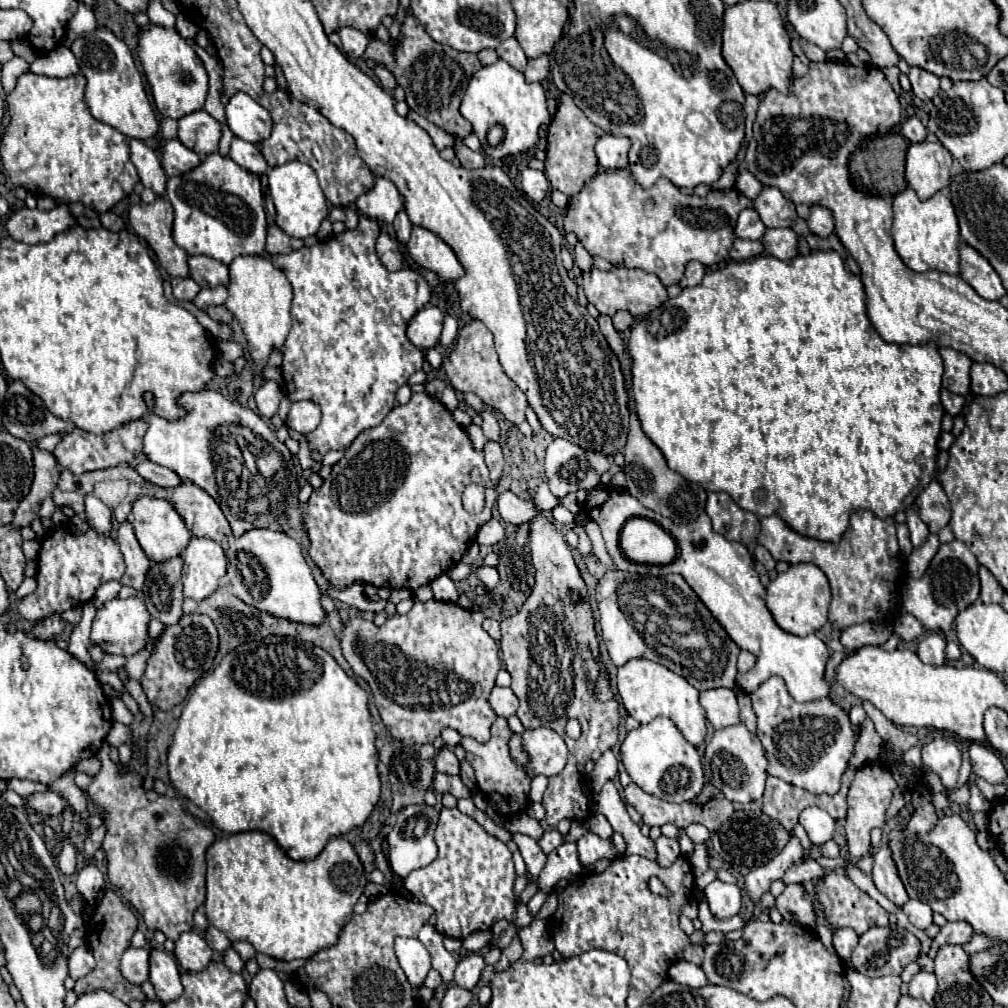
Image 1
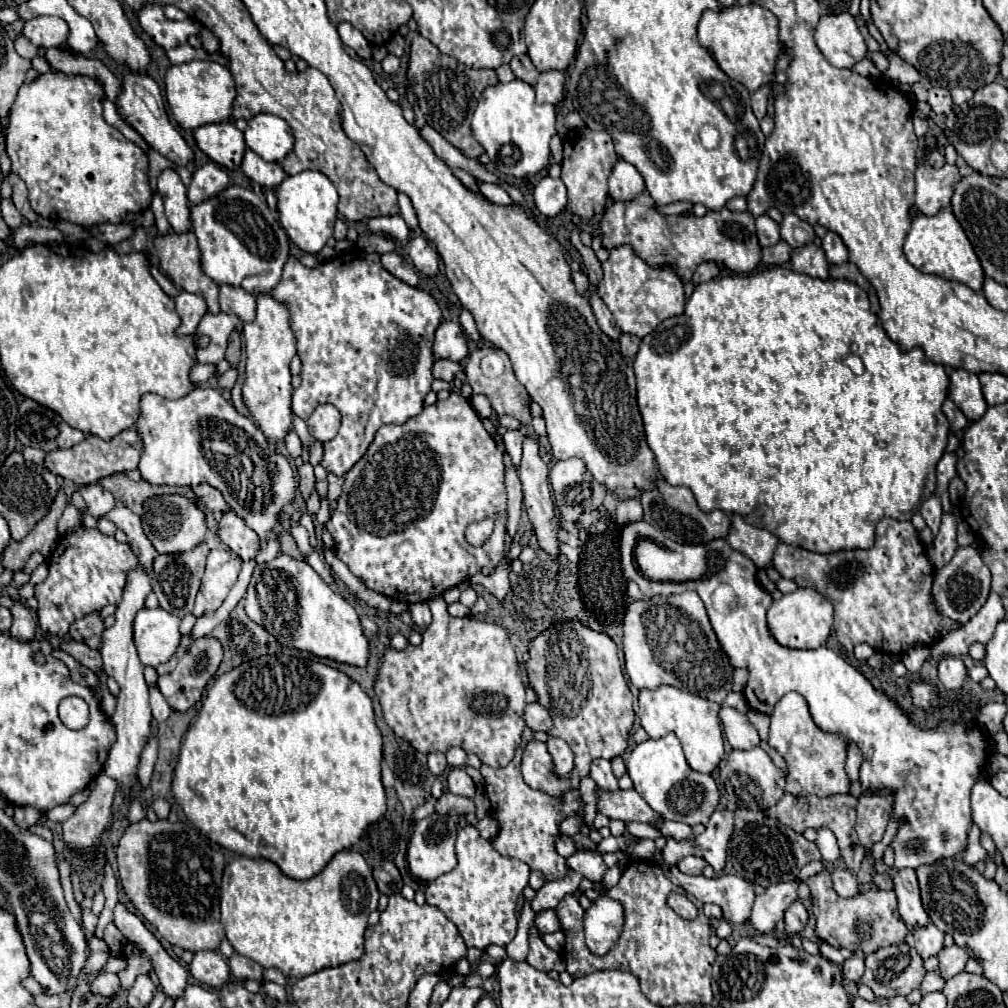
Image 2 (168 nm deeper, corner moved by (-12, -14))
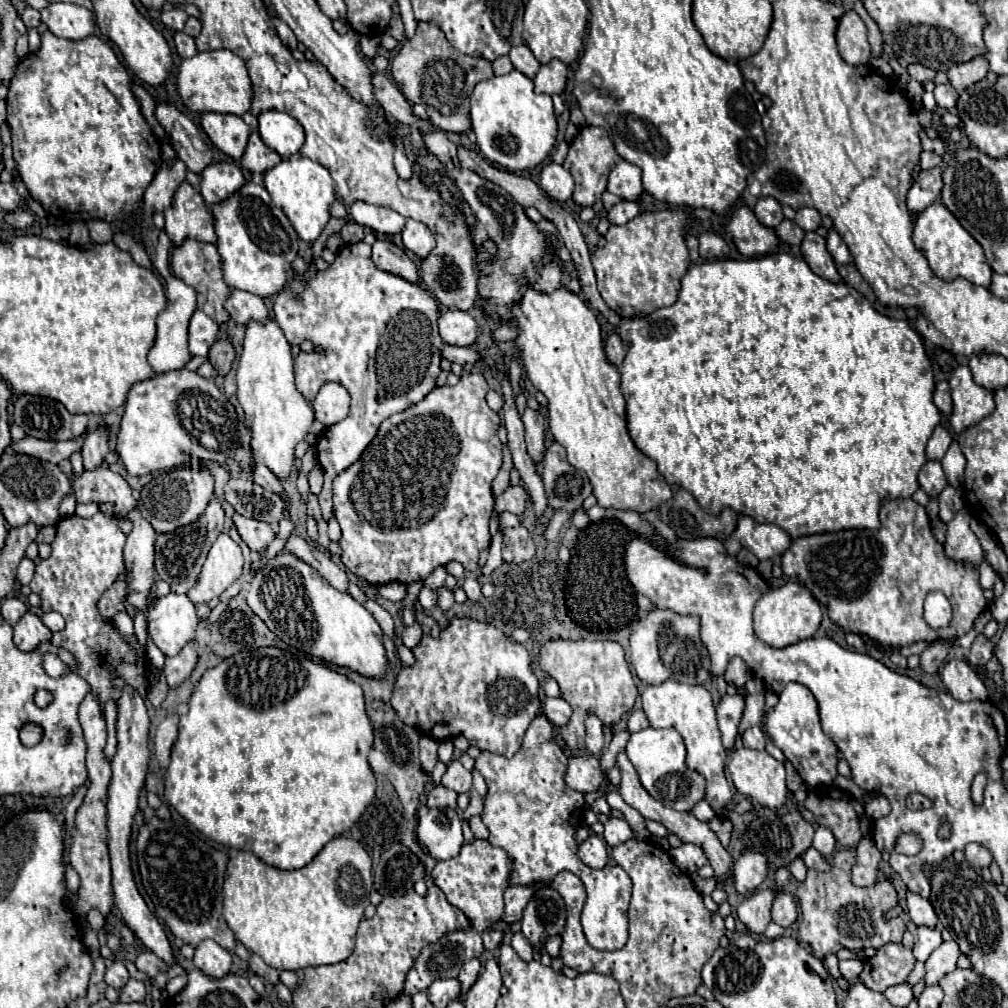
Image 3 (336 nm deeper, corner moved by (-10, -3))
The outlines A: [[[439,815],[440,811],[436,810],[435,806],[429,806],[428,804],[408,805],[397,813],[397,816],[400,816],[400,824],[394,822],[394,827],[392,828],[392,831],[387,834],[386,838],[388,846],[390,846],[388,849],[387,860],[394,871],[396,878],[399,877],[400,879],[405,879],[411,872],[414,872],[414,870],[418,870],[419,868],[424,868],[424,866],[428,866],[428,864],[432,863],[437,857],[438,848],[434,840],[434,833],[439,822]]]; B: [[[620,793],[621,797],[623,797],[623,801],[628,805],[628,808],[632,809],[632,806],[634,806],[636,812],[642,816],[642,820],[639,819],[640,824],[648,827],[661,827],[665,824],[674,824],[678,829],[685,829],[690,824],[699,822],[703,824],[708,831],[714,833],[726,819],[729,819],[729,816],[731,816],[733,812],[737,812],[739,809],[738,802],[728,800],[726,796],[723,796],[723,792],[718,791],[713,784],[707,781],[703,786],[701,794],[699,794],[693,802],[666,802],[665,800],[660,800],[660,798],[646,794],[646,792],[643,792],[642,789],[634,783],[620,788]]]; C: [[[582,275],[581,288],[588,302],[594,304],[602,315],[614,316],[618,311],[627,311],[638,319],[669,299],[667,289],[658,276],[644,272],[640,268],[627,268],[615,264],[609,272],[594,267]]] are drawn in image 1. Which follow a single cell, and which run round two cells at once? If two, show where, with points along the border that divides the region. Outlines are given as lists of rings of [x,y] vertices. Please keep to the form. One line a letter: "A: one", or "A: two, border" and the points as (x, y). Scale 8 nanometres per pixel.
A: one
B: one
C: one

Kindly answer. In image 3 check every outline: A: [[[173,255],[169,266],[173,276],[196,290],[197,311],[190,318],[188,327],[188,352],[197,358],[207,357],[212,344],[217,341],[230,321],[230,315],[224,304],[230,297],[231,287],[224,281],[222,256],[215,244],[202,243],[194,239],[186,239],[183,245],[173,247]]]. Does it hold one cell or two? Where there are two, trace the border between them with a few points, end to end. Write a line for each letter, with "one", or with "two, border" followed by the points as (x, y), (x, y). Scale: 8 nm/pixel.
A: two, border (197, 310), (199, 309), (207, 314), (221, 328)

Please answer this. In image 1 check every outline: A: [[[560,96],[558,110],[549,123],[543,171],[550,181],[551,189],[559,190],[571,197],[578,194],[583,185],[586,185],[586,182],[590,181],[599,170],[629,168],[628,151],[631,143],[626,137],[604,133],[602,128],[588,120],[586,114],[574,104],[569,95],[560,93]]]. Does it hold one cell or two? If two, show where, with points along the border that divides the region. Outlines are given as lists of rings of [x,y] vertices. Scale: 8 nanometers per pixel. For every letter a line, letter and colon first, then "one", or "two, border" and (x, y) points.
A: two, border (605, 133), (594, 145), (594, 152), (600, 169)

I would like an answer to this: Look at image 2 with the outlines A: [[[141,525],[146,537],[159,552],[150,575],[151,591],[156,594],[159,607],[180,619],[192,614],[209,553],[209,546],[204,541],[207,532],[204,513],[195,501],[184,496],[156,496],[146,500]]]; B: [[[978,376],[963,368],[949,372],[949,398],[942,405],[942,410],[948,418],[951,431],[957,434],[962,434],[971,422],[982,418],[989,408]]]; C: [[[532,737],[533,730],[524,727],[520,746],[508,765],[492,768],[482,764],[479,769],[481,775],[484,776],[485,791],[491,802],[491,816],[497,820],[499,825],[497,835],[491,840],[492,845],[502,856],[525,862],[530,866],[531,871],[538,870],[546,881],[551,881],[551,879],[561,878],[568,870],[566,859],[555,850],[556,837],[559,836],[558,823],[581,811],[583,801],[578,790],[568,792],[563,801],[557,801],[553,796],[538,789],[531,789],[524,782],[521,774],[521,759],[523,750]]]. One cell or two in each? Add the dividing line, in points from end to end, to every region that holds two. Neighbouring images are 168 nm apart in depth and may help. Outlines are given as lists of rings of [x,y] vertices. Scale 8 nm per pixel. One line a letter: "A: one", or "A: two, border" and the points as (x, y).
A: two, border (204, 543), (200, 542), (188, 551), (181, 553), (159, 555)
B: two, border (949, 396), (959, 409), (970, 422)
C: one

